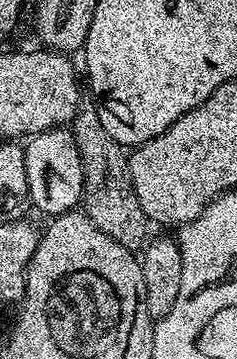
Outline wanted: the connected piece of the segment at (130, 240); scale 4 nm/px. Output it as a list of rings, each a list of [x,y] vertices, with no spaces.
[[[80,101],[79,111],[75,113],[75,118],[69,124],[69,129],[71,135],[75,137],[77,152],[81,152],[81,164],[83,165],[82,213],[87,214],[89,220],[93,220],[93,224],[97,224],[97,228],[101,228],[101,232],[105,232],[105,236],[117,240],[117,244],[128,248],[142,247],[148,237],[149,220],[145,216],[145,212],[141,208],[141,200],[137,200],[137,192],[133,188],[133,180],[127,163],[128,151],[120,142],[113,140],[113,136],[109,136],[109,132],[105,132],[104,126],[101,124],[101,116],[97,116],[94,101]]]

